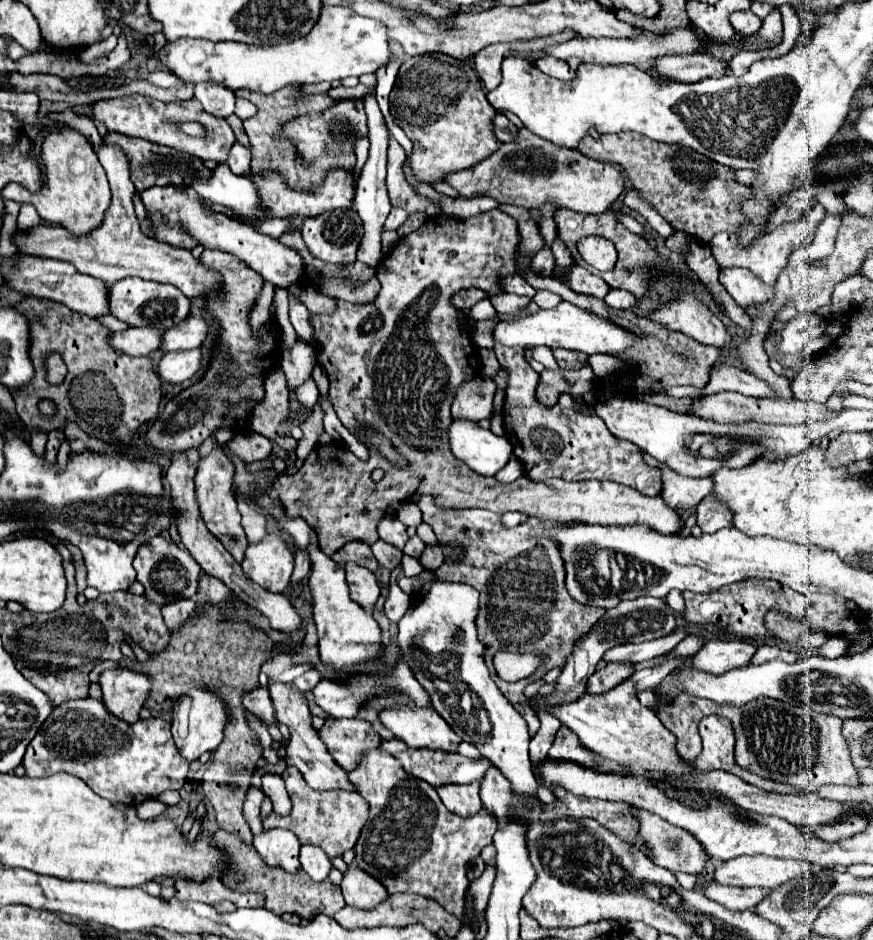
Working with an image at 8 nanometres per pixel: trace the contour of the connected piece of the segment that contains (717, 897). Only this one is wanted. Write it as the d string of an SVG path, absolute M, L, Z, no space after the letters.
M710 884L706 890L702 890L710 900L730 908L730 910L752 910L770 894L766 888L738 888L738 886L720 886Z

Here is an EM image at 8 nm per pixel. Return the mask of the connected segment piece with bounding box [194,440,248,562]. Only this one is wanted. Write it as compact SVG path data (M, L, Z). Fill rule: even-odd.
M214 440L212 452L208 456L202 456L200 462L198 462L198 472L196 472L196 478L194 478L196 498L198 498L200 512L202 512L202 518L206 522L206 528L224 544L224 548L234 556L236 562L242 562L248 540L246 540L246 534L244 534L242 524L240 524L240 512L236 510L232 476L234 476L234 464L224 454L222 446L216 444L216 440Z

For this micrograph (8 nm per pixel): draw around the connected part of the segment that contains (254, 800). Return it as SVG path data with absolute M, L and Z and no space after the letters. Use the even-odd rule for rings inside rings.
M250 788L248 794L246 794L246 800L244 800L244 818L248 820L248 826L254 834L262 832L262 820L260 820L260 806L262 806L262 800L264 800L264 794L262 790L258 788Z

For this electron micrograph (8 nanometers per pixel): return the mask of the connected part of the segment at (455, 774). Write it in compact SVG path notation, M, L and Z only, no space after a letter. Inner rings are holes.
M386 740L380 746L384 752L390 752L394 758L398 758L404 766L404 770L424 782L428 782L430 786L438 788L442 784L470 784L470 782L480 782L486 774L486 770L490 768L490 762L486 758L480 760L470 760L464 758L460 754L446 754L446 752L432 752L432 750L416 750L416 748L408 748L402 740Z

